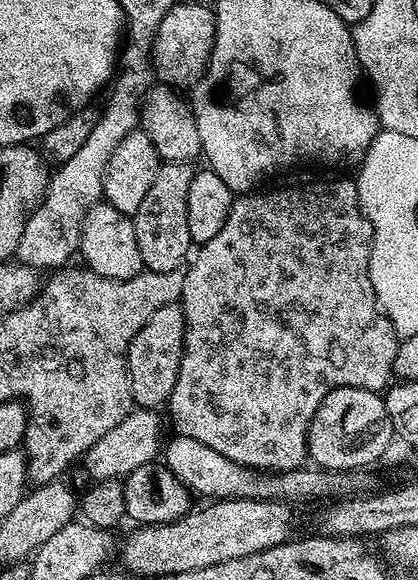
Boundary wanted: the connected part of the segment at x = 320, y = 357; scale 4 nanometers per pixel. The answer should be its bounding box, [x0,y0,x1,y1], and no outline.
[168,178,400,471]

